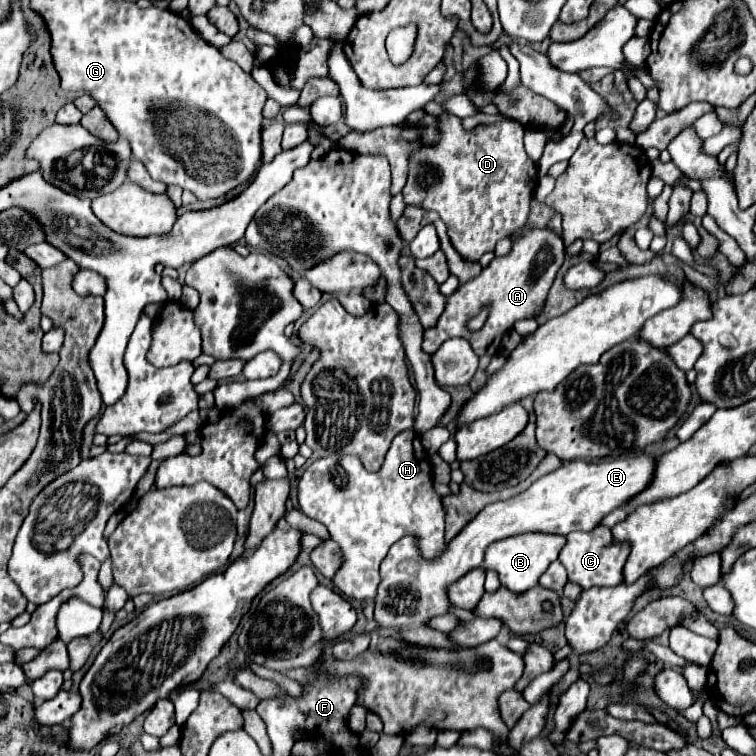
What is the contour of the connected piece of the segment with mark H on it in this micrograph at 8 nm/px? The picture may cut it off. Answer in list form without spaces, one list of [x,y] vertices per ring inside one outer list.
[[[413,429],[393,439],[385,463],[377,473],[367,473],[353,455],[333,455],[313,461],[299,481],[299,505],[307,517],[321,521],[339,545],[343,565],[337,569],[333,583],[351,601],[375,597],[379,563],[403,535],[417,535],[427,555],[439,555],[445,543],[445,511],[441,497],[433,489],[431,459]]]

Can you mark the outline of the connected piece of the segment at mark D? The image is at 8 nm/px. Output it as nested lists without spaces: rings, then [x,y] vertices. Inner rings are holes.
[[[441,115],[441,139],[435,147],[423,147],[415,151],[409,161],[409,179],[403,189],[407,205],[417,205],[423,209],[437,211],[447,225],[447,235],[457,249],[457,253],[469,261],[477,263],[481,255],[495,251],[499,239],[515,239],[521,229],[527,227],[531,199],[537,189],[537,163],[527,155],[523,147],[525,129],[517,121],[505,121],[499,125],[477,125],[475,129],[465,129],[461,119],[455,115]]]

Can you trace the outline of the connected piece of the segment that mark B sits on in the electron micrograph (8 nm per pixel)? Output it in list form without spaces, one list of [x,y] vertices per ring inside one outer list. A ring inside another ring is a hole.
[[[523,533],[517,537],[507,537],[495,541],[485,551],[483,567],[491,569],[499,575],[503,587],[513,593],[525,593],[527,589],[537,585],[537,579],[547,571],[547,567],[559,557],[561,547],[565,545],[565,537],[559,535],[545,535],[545,533]]]

